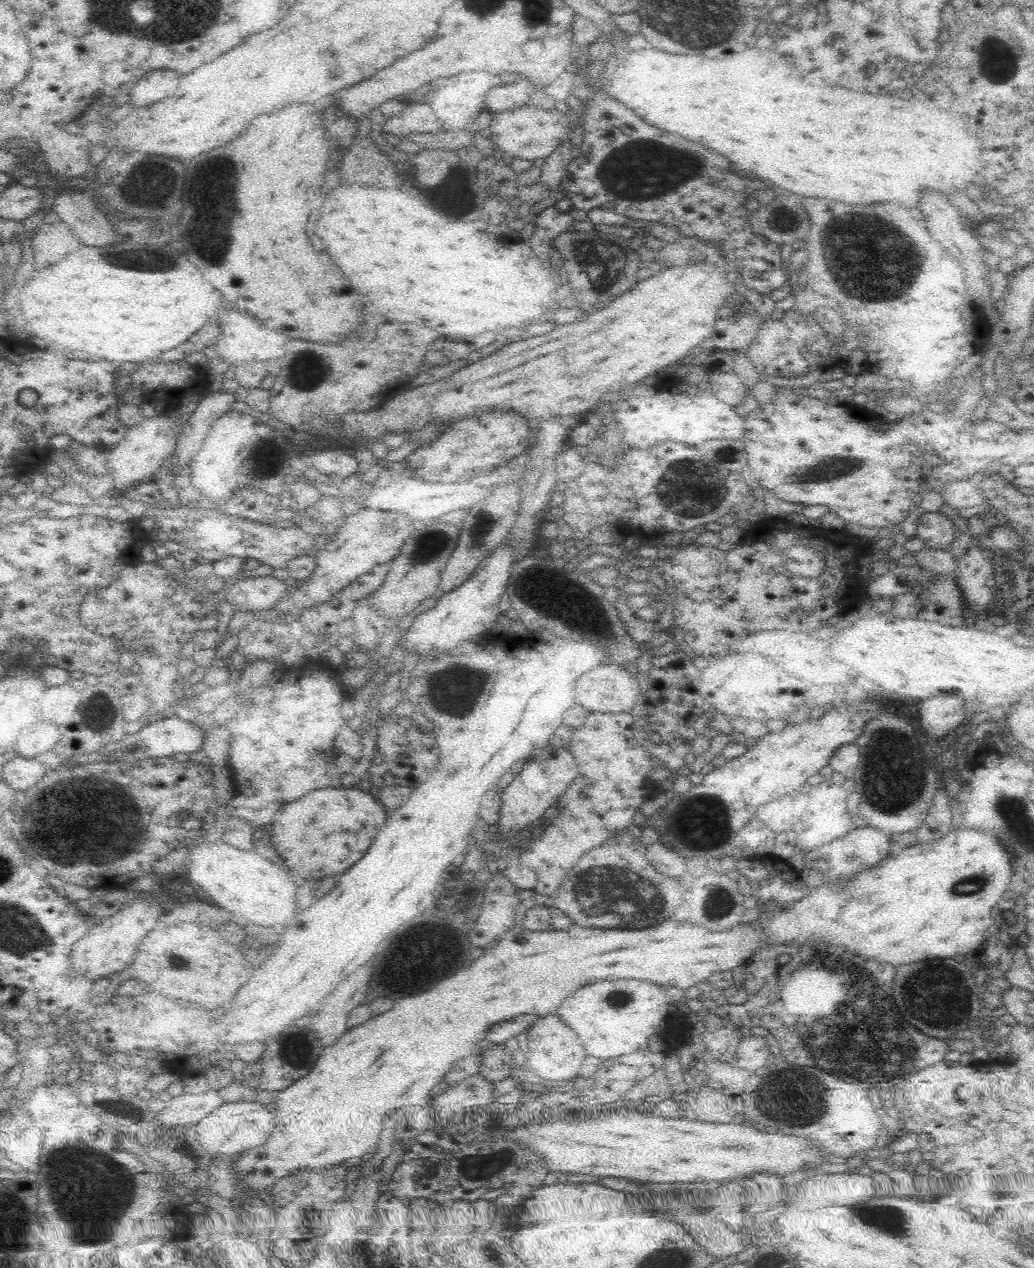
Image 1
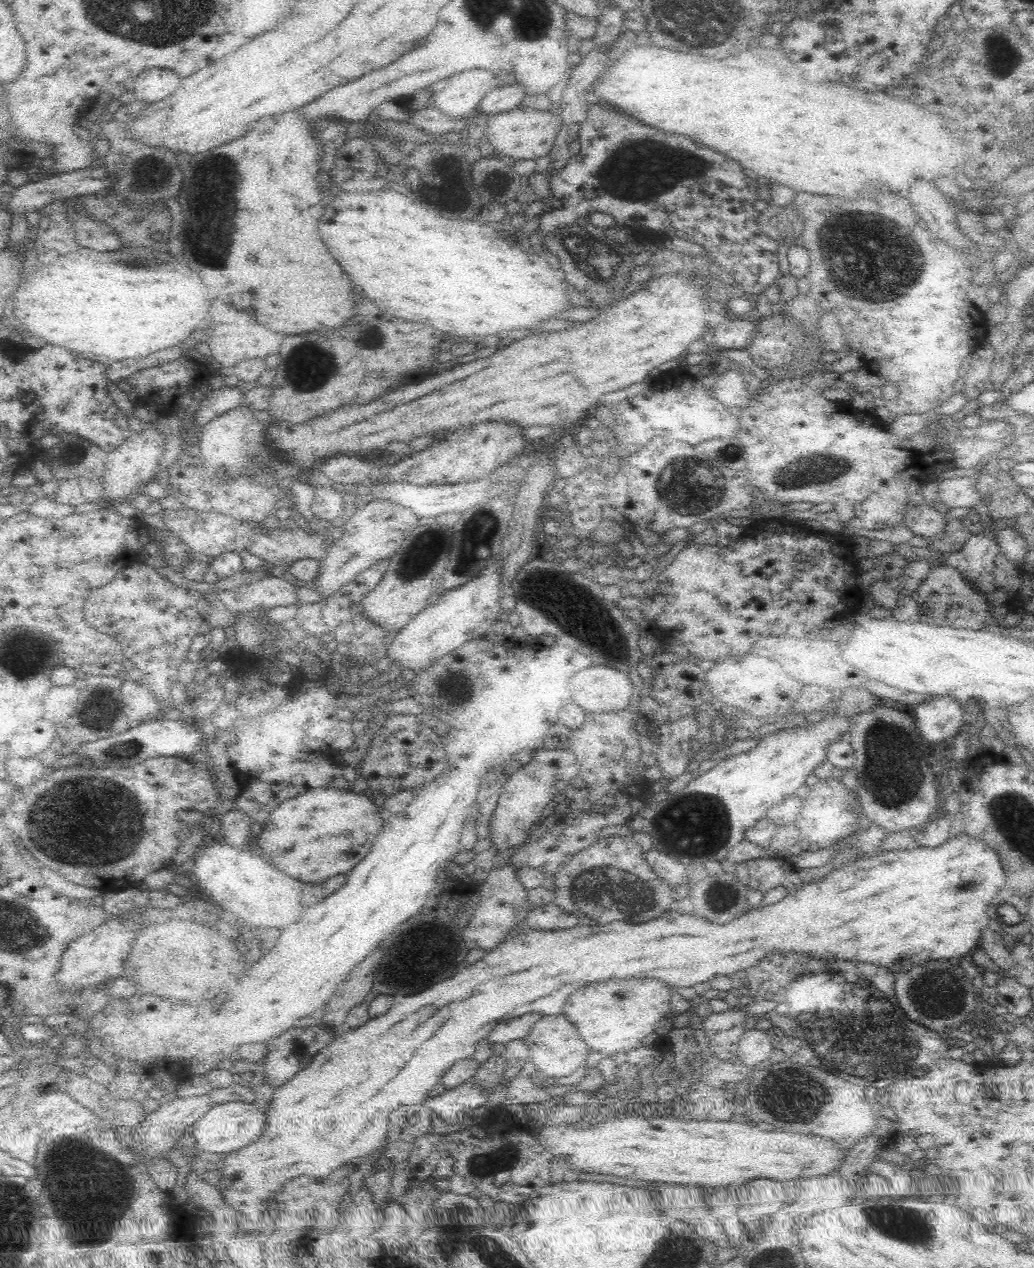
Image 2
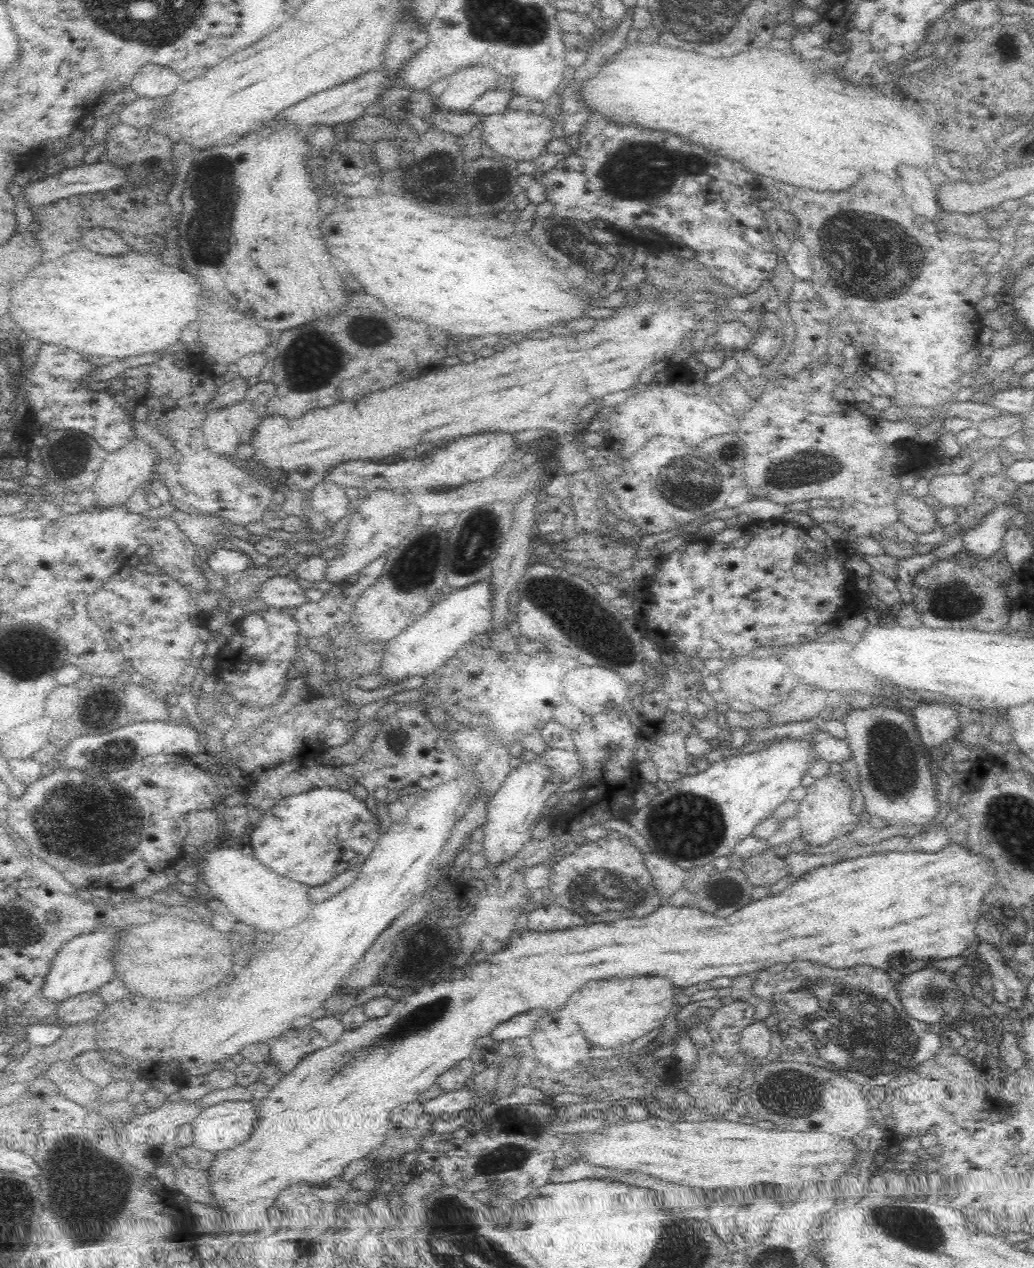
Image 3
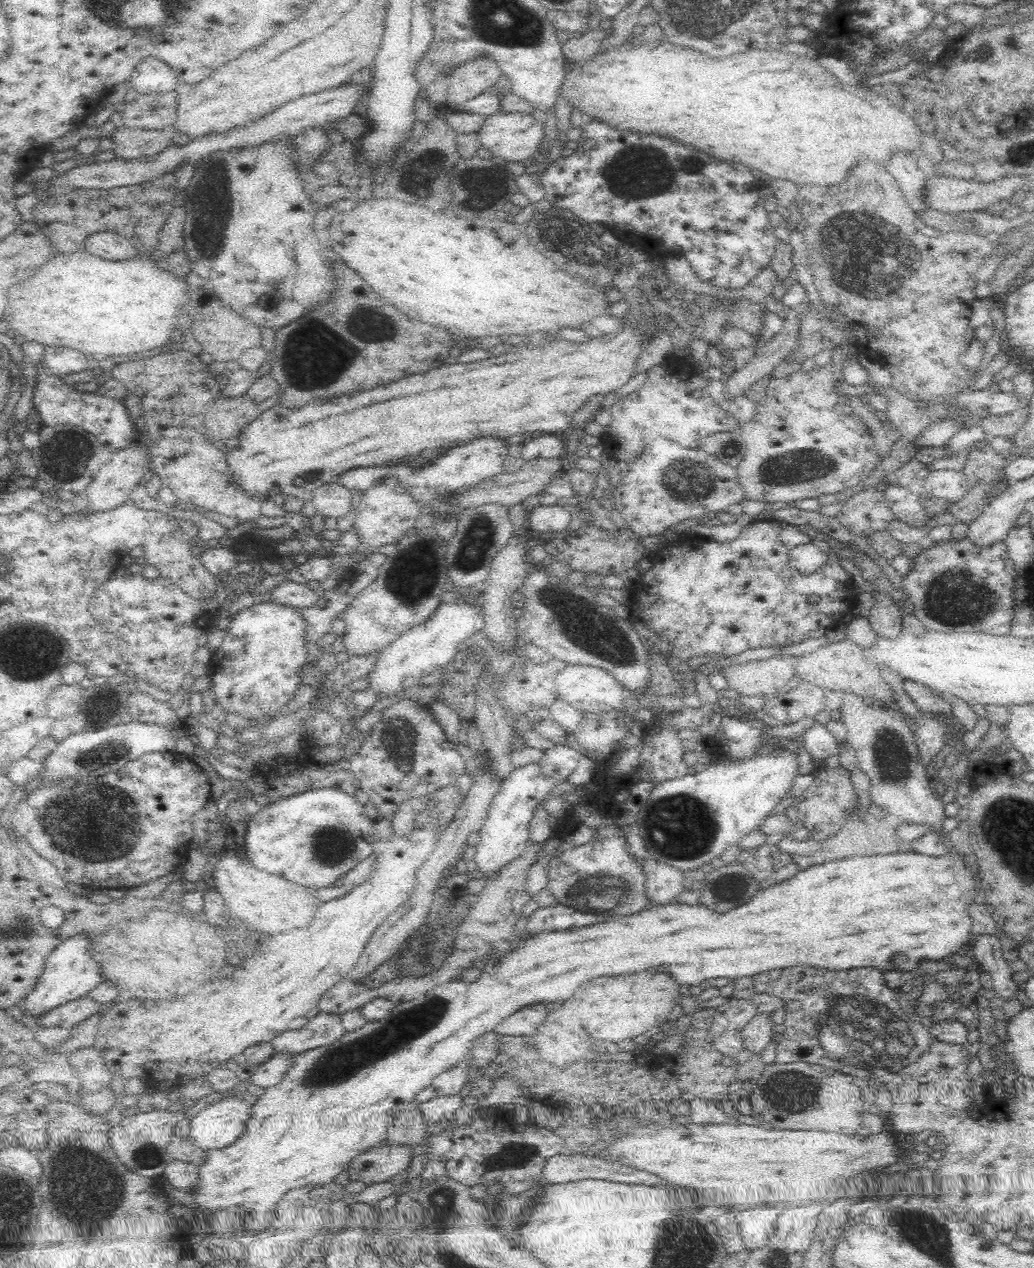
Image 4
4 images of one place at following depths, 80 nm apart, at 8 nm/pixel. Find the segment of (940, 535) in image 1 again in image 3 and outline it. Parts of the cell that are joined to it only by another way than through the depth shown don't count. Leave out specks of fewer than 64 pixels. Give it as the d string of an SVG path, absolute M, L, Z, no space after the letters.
M900 491L898 495L900 498L896 500L897 514L908 528L912 528L914 532L920 532L920 534L926 534L926 532L932 532L938 528L938 519L925 502L922 502L922 499L916 500Z

